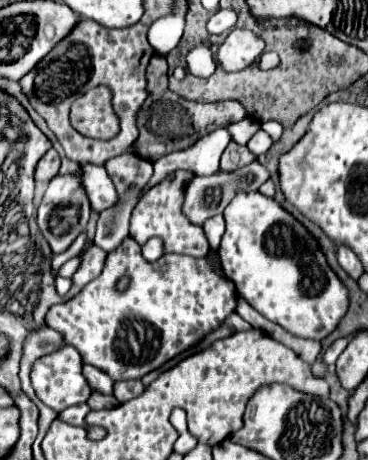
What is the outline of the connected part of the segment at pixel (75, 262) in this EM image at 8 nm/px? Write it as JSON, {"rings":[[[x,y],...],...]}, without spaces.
{"rings":[[[86,247],[76,255],[76,257],[72,257],[70,261],[66,261],[62,267],[60,267],[60,271],[58,271],[58,275],[60,277],[72,277],[74,273],[76,273],[76,269],[78,269],[78,265],[80,265],[80,261],[82,261],[82,253],[86,251]]]}

